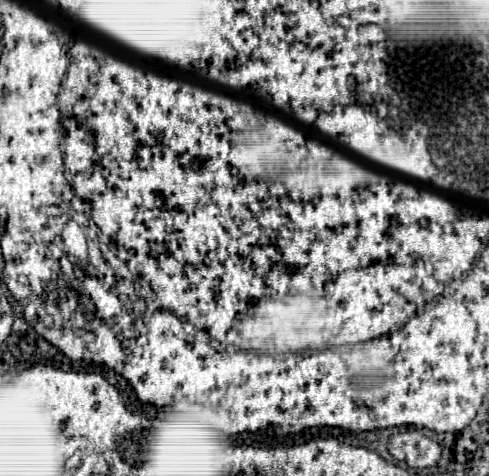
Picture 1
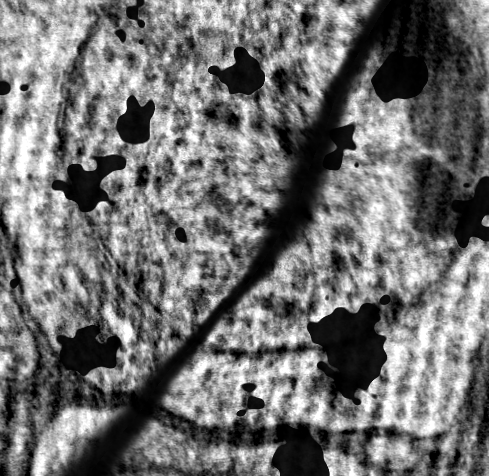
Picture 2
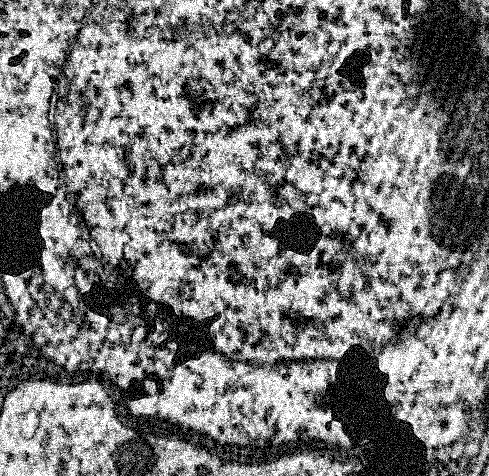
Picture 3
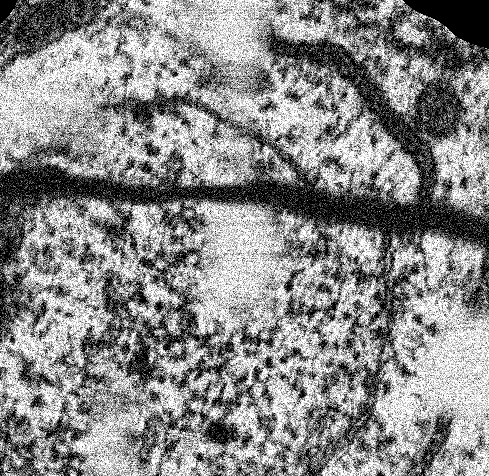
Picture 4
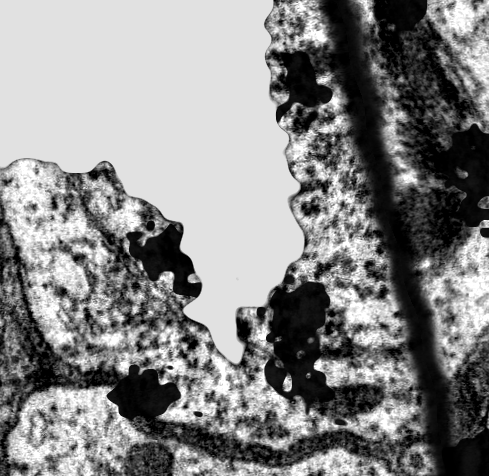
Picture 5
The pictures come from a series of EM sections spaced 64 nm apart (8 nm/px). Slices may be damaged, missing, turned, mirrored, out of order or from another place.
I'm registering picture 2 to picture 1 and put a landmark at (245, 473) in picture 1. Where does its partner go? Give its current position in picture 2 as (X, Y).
(222, 466)

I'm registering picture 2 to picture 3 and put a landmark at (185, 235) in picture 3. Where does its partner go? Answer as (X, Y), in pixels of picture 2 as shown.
(199, 245)

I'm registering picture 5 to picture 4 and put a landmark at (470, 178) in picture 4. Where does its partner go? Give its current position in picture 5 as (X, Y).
(92, 427)

